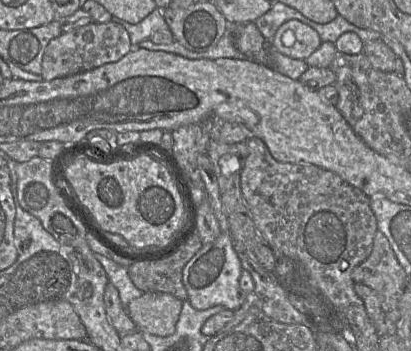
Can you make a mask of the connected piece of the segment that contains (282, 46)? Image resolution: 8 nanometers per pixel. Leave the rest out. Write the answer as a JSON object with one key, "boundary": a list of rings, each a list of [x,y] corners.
{"boundary":[[[289,20],[277,29],[271,47],[290,58],[306,60],[321,43],[319,34],[312,27]]]}

